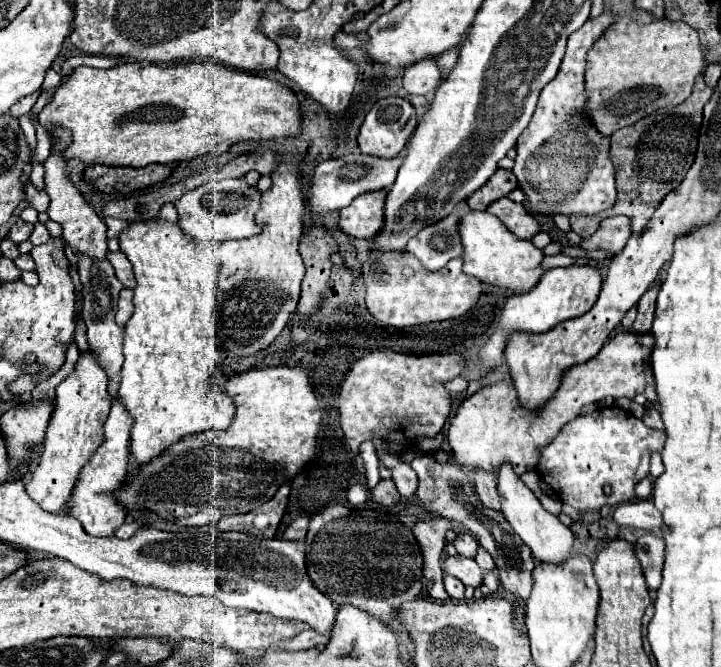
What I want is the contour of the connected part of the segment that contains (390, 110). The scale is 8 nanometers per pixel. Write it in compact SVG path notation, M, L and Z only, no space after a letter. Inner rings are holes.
M402 97L380 99L378 103L374 103L374 107L370 109L370 113L366 115L366 119L360 127L358 145L360 145L362 153L366 153L366 155L392 159L396 155L400 155L400 151L406 147L410 135L416 129L416 123L418 123L418 117L416 117L416 111L414 111L410 101L406 101Z

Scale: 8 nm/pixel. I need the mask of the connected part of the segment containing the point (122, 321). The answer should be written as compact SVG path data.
M122 289L120 291L120 301L118 301L118 313L116 313L116 323L120 327L126 325L126 321L130 319L130 315L134 313L134 305L132 305L132 297L134 293L130 289Z

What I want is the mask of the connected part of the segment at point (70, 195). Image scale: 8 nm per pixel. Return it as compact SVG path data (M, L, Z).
M52 125L52 135L54 135L54 147L50 151L50 157L44 163L44 191L50 197L50 207L48 207L48 215L52 221L62 225L62 237L64 241L72 247L74 253L80 255L88 255L96 261L104 261L108 247L106 247L106 225L100 221L98 213L86 203L84 195L74 187L74 183L70 181L68 173L66 173L66 159L64 159L64 147L68 147L72 143L72 133L68 129L56 127Z

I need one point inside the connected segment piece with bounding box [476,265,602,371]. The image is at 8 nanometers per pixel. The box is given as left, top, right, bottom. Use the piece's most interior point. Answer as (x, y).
(563, 293)

